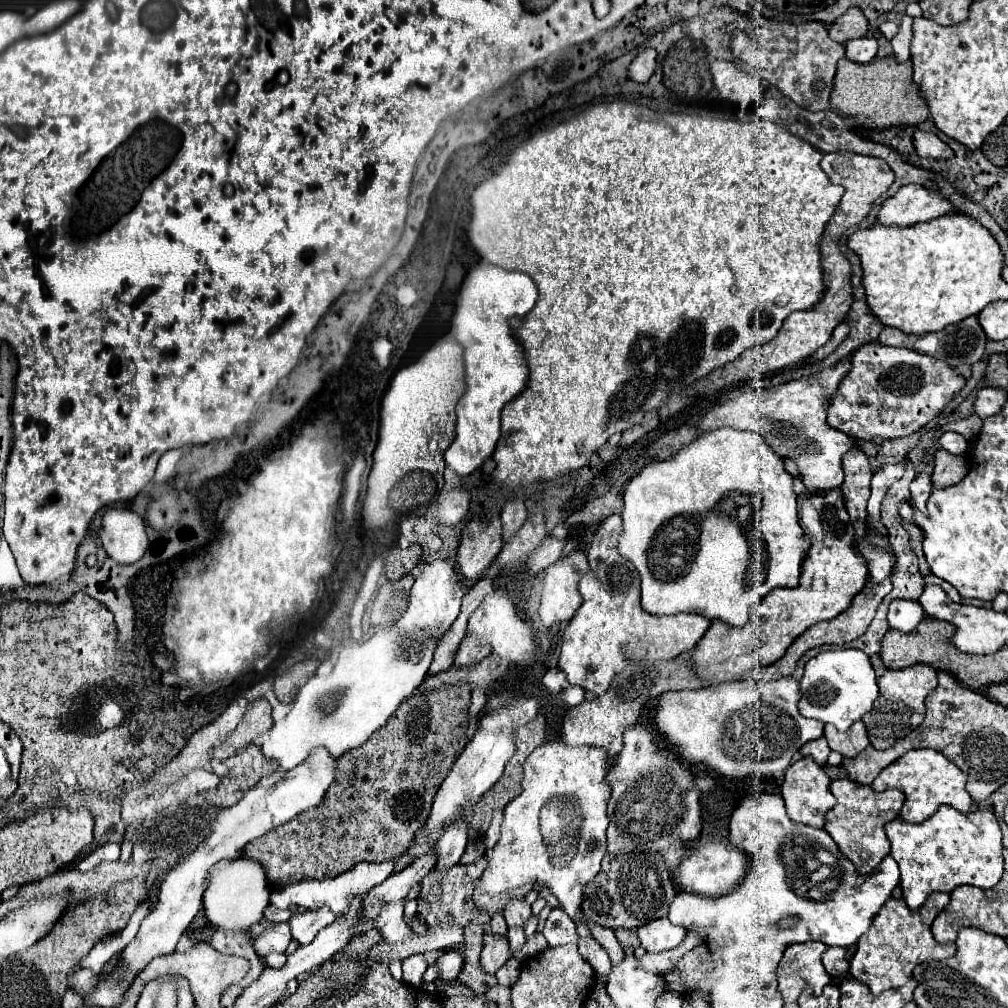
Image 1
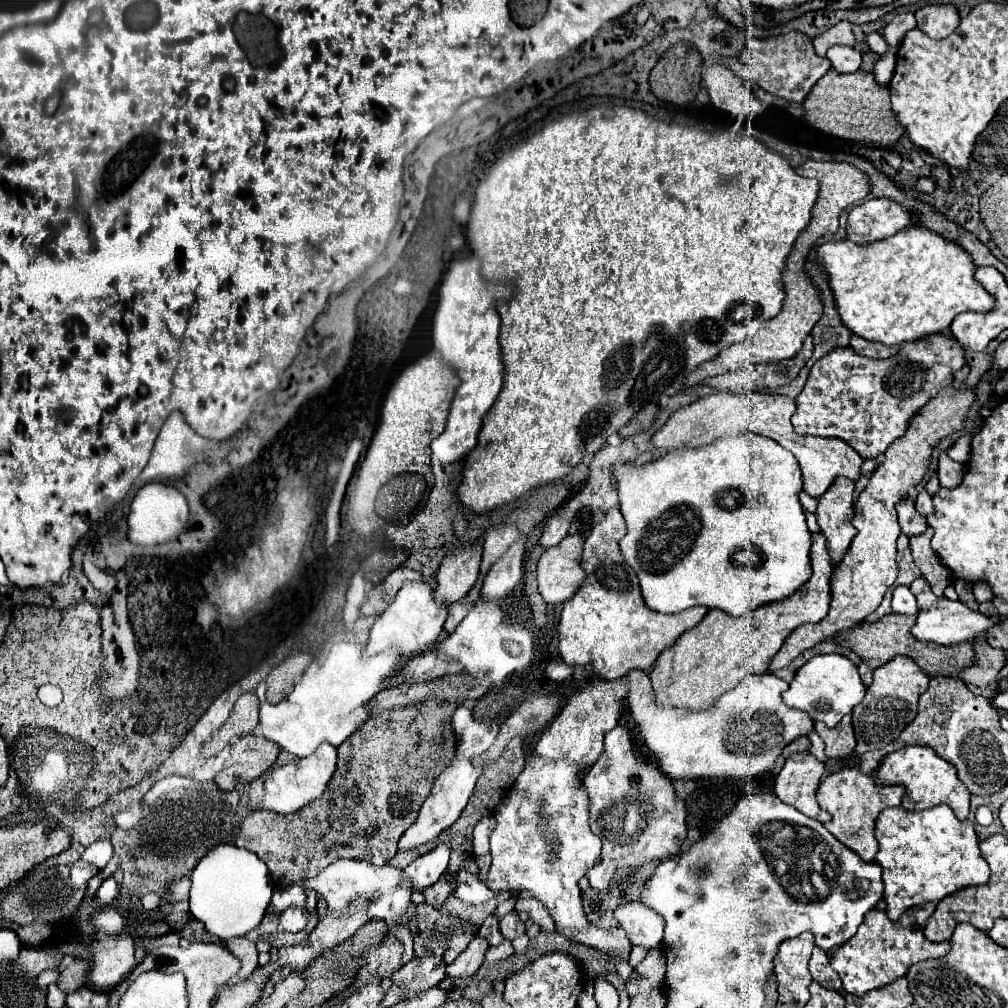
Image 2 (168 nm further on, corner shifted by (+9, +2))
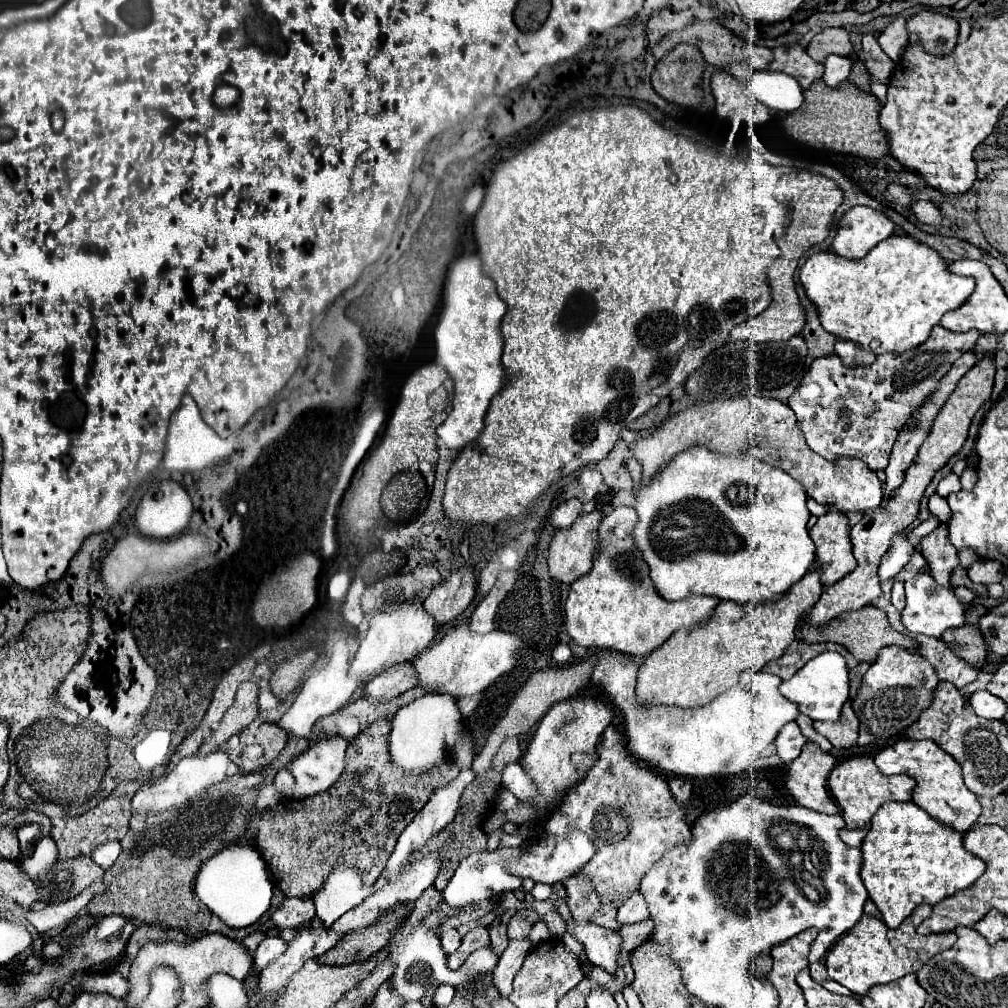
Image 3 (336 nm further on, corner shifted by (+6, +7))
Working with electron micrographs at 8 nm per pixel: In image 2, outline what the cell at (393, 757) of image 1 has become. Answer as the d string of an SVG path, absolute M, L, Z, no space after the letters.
M426 701L420 707L396 707L370 717L338 747L336 773L330 779L326 793L318 801L312 801L298 813L290 815L270 811L250 813L240 825L236 845L256 853L268 865L272 879L280 883L280 887L312 879L340 857L362 859L372 865L386 865L398 851L396 845L400 835L414 823L418 809L428 797L428 789L432 789L436 777L454 759L456 737L452 731L452 713L456 707L456 701Z

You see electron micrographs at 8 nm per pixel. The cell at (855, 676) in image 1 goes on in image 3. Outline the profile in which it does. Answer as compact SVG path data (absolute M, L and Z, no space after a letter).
M823 652L799 668L789 680L781 682L779 690L793 700L811 720L837 720L843 704L849 700L849 668L839 652Z

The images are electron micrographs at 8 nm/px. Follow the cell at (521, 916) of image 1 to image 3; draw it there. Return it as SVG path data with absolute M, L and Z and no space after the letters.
M513 916L509 920L509 938L517 938L517 940L527 938L531 926L533 926L533 922L529 922L525 916Z

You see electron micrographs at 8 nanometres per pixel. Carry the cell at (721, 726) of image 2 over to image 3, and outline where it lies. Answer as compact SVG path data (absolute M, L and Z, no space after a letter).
M593 650L593 658L591 680L605 688L623 712L629 750L637 758L677 776L705 778L741 774L751 762L763 758L773 748L777 732L799 716L797 706L779 692L783 680L769 672L743 672L735 686L705 706L645 706L635 700L639 666L633 660L619 658L609 650Z

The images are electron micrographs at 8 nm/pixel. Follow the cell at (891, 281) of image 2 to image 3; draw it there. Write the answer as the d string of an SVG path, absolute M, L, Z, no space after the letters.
M905 234L889 236L861 260L845 260L843 256L837 256L829 250L815 252L801 268L799 280L807 296L815 302L819 320L827 332L835 334L841 340L853 340L875 354L901 354L917 348L929 338L929 332L941 322L947 312L961 308L961 304L969 300L975 288L973 278L955 276L953 272L949 272L949 264L941 258L939 252L933 252L933 248Z

